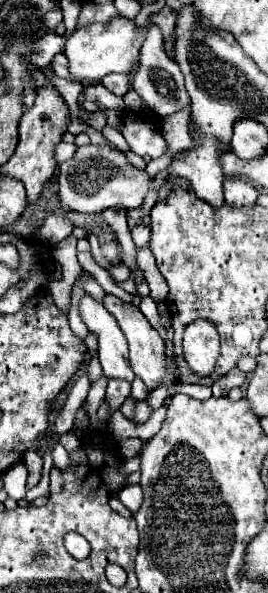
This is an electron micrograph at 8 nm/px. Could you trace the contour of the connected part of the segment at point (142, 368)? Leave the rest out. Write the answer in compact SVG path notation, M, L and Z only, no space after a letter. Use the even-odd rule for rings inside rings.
M105 294L103 306L109 308L109 312L111 312L111 314L115 316L115 320L119 322L123 334L127 336L127 342L129 342L129 364L131 364L131 370L135 372L135 376L141 378L149 390L161 386L161 380L163 380L163 376L165 376L165 360L163 360L165 344L163 344L163 340L161 340L159 332L153 330L153 326L147 322L147 318L141 314L141 310L139 310L135 304L123 302L123 300L119 300L119 298L113 296L113 294Z

